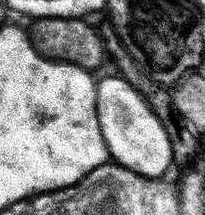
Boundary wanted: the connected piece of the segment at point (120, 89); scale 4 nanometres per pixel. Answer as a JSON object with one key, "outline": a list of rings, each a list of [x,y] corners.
{"outline":[[[110,76],[107,80],[99,79],[97,86],[100,130],[104,134],[104,142],[111,157],[138,176],[165,177],[165,172],[176,164],[172,142],[166,133],[167,125],[162,124],[161,118],[150,109],[149,102],[128,81]]]}

